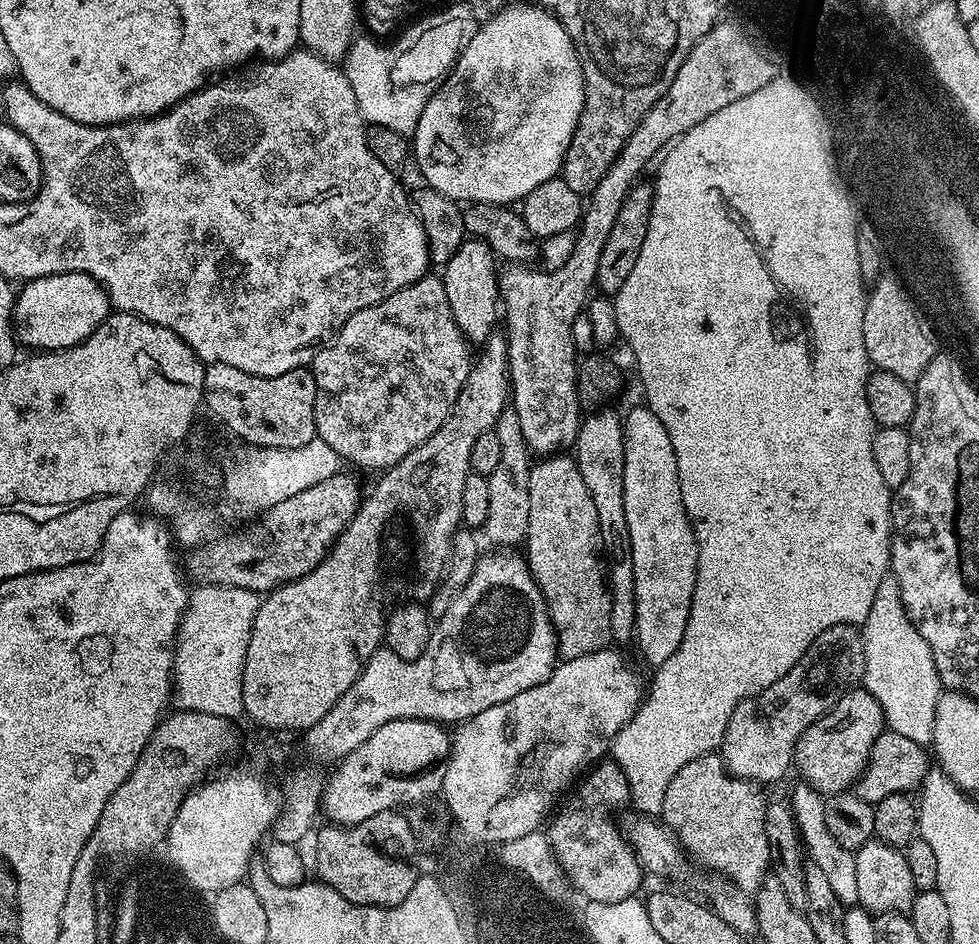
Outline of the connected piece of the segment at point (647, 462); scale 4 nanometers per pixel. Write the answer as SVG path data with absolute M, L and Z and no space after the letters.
M646 406L632 408L622 416L624 426L624 473L622 474L622 490L624 491L624 505L626 506L626 522L628 523L628 541L632 547L632 565L634 566L634 594L636 595L636 630L634 633L634 644L640 647L640 652L652 663L659 666L670 658L678 650L682 642L682 634L686 634L686 622L690 618L690 606L694 598L694 586L696 585L696 571L698 570L698 546L696 535L692 529L690 518L686 514L686 506L682 502L682 490L678 482L678 466L674 458L674 446L670 446L670 434L666 434L666 426L658 422L658 414Z

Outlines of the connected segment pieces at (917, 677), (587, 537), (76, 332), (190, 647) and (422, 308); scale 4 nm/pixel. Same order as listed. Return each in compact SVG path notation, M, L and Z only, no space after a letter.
M892 575L882 578L870 614L862 625L866 666L862 687L882 706L885 725L891 731L910 738L910 742L928 746L932 743L936 703L942 691L940 672L932 657L930 646L912 625L904 609L902 590Z
M548 454L537 459L530 470L530 522L528 523L528 539L526 541L526 559L540 592L544 595L544 601L548 603L548 613L552 624L556 627L556 651L564 660L582 658L586 654L594 654L598 650L609 647L612 635L612 593L606 583L606 564L600 561L602 557L602 541L600 538L600 523L598 522L598 510L594 510L594 498L590 498L590 490L586 490L586 482L582 482L582 470L576 465L575 459L568 454Z
M57 272L50 276L43 276L37 280L29 280L24 288L15 293L12 305L12 322L14 336L21 345L29 344L32 350L59 350L73 348L92 335L102 321L110 314L110 301L106 289L99 280L81 272Z
M217 587L215 590L204 590L208 592L193 591L188 598L188 609L184 611L184 618L180 621L180 634L176 637L176 662L186 664L186 672L188 668L194 672L194 686L200 686L198 694L200 694L200 713L214 714L215 717L222 717L227 720L234 720L237 715L240 716L244 711L243 706L243 668L246 662L247 646L250 645L251 628L254 626L255 615L258 614L261 604L261 597L254 592L246 592L242 588L226 588Z
M426 274L421 280L415 280L412 285L390 294L388 300L358 310L340 327L340 331L335 333L334 339L325 343L310 361L310 371L313 378L316 379L314 422L316 423L317 437L322 442L326 442L326 446L330 446L330 450L337 452L347 463L349 460L350 463L357 464L360 468L391 470L395 464L402 462L402 458L406 458L406 454L410 454L410 450L425 447L431 441L428 439L439 433L442 422L446 422L446 418L466 382L468 371L471 370L474 363L474 356L470 351L468 339L462 334L458 322L454 320L454 310L450 308L450 302L446 298L443 279L439 275L432 275Z

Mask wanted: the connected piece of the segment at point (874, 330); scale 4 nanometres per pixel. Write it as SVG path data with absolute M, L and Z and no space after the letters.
M877 280L871 285L870 295L864 301L864 317L862 318L862 342L866 346L869 365L873 369L889 372L906 383L915 385L920 375L926 370L924 362L931 362L935 352L930 352L926 338L919 328L920 322L912 312L908 299L897 289L894 283Z

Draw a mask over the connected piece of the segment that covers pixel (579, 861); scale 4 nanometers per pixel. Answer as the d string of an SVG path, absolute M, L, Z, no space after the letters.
M608 758L597 763L579 784L572 805L561 807L555 813L556 821L547 825L546 835L552 849L568 875L569 885L575 891L577 888L585 901L609 904L631 900L639 893L636 891L640 888L640 879L645 879L646 873L640 867L640 860L632 851L627 835L612 821L612 811L627 805L632 798L626 774L622 774L615 760Z

